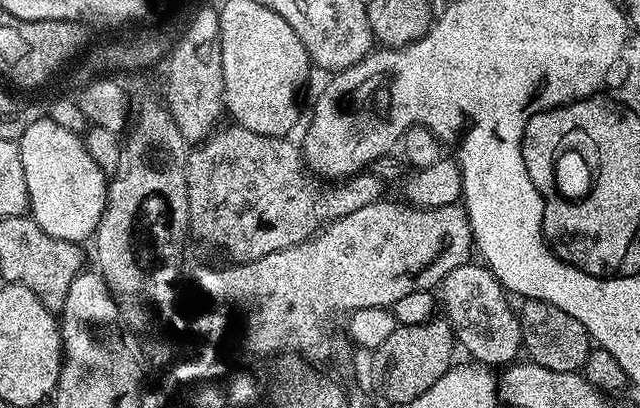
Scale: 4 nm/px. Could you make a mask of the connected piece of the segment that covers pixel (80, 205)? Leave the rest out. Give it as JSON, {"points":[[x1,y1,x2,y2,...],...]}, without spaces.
{"points":[[42,115,31,121,18,146,24,163,24,179,28,179,29,216,56,239,89,242,106,206,108,174,96,167,96,159,88,155,85,140]]}

